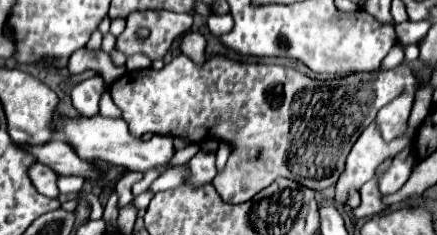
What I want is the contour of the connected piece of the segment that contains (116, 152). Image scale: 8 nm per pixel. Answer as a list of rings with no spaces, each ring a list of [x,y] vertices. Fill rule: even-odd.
[[[57,115],[55,117],[55,133],[63,135],[65,143],[71,143],[75,147],[77,155],[87,161],[103,161],[109,165],[123,165],[131,171],[147,171],[155,165],[163,165],[173,157],[173,139],[163,135],[153,135],[149,141],[143,141],[139,137],[133,137],[127,131],[127,123],[123,119],[111,119],[103,115],[93,117],[75,117],[67,119]]]

